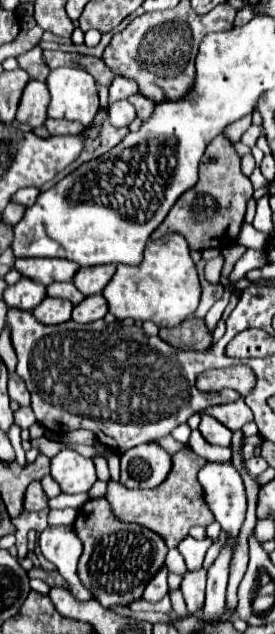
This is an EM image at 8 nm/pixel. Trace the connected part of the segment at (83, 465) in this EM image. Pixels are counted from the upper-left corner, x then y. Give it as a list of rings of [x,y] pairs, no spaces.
[[[63,448],[51,458],[51,476],[65,494],[89,492],[97,480],[93,460],[81,456],[71,448]]]

